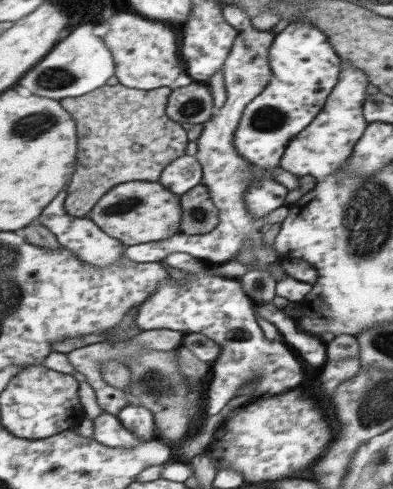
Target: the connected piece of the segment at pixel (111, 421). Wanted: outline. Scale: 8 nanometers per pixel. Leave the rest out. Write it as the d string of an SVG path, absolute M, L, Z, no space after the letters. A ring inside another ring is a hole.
M102 413L93 423L92 435L90 437L105 445L106 447L118 447L118 449L132 449L146 441L134 436L130 430L118 422L115 416Z

